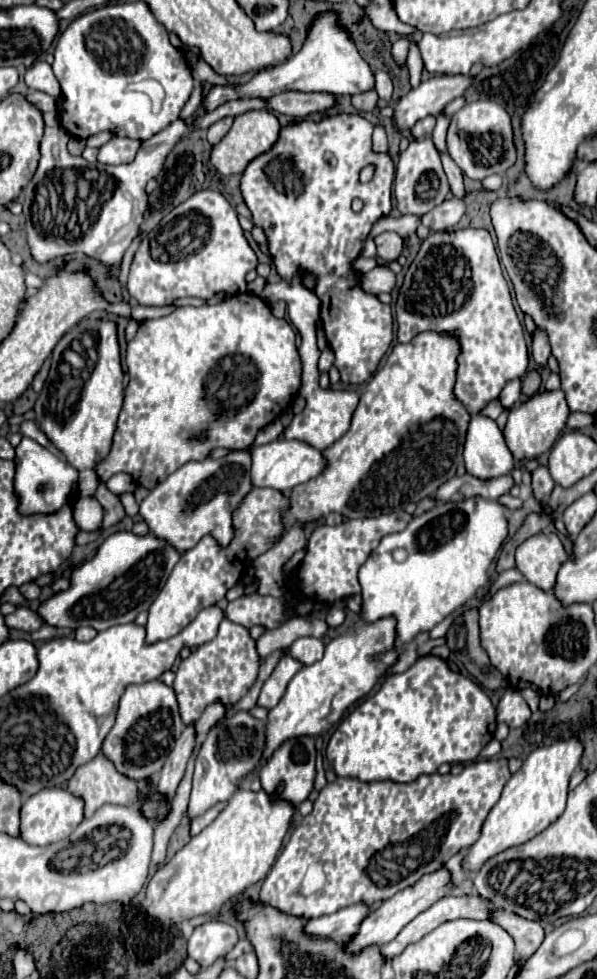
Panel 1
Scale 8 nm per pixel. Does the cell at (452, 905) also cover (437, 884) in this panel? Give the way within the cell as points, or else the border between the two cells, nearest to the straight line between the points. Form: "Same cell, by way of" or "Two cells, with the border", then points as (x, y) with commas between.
Two cells, with the border (402, 929), (415, 916), (418, 916), (429, 906), (435, 904), (437, 900), (456, 892)

